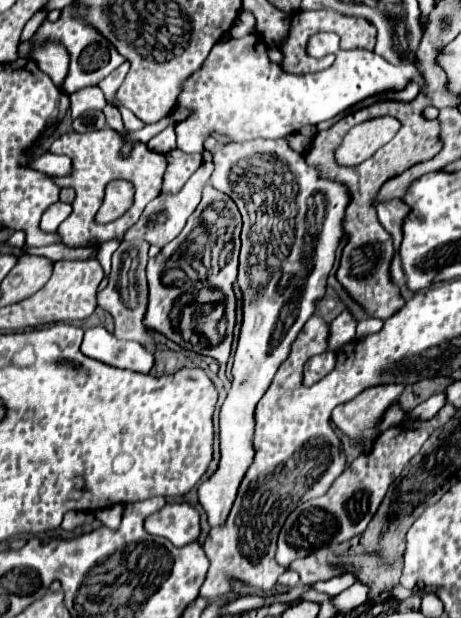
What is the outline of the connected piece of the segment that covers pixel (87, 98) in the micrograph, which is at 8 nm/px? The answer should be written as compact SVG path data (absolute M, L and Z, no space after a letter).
M90 86L90 88L82 88L74 94L70 94L70 112L72 118L80 118L86 110L102 110L106 106L106 98L104 92L98 86Z

